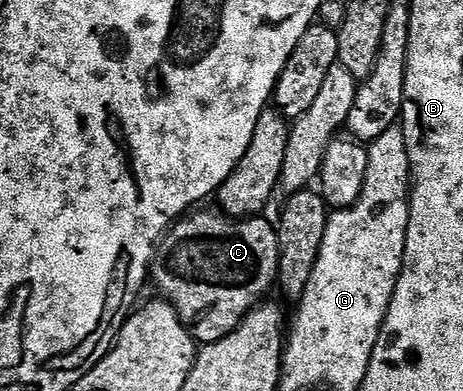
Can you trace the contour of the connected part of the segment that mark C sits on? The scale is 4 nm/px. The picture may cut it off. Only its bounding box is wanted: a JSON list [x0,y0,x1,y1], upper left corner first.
[149,210,278,345]

